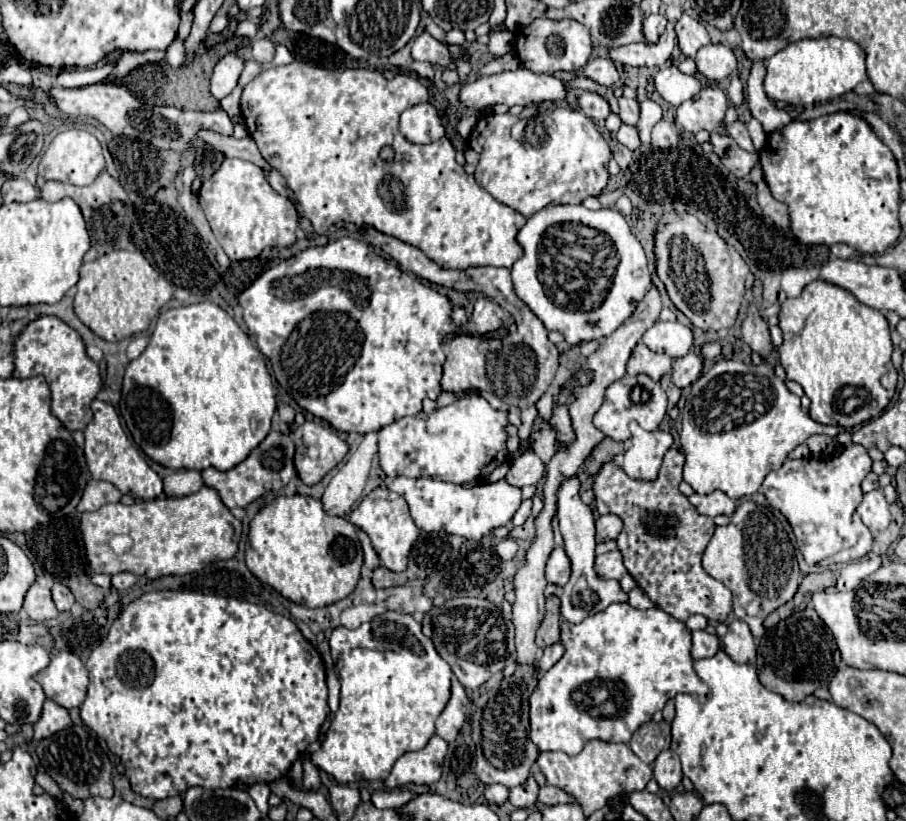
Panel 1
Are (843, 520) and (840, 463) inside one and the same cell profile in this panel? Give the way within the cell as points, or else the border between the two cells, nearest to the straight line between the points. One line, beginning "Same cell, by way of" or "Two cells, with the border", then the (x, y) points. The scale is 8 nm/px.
Same cell, by way of (843, 508)

